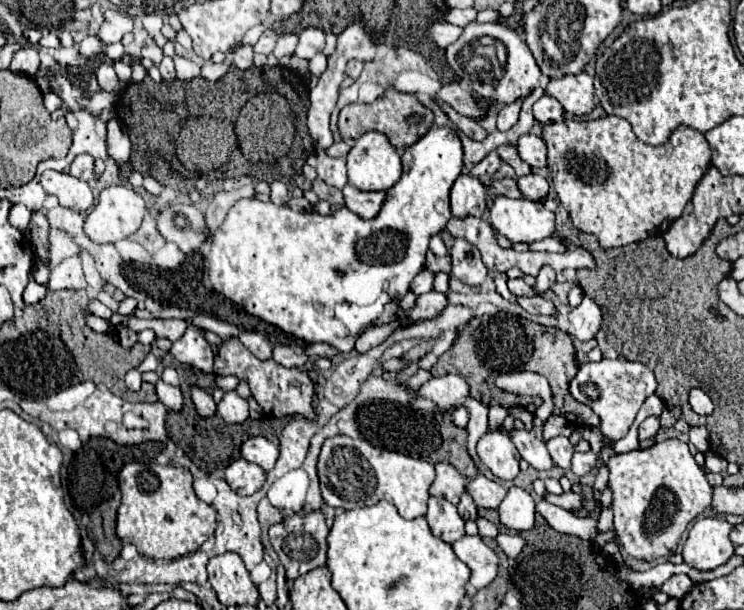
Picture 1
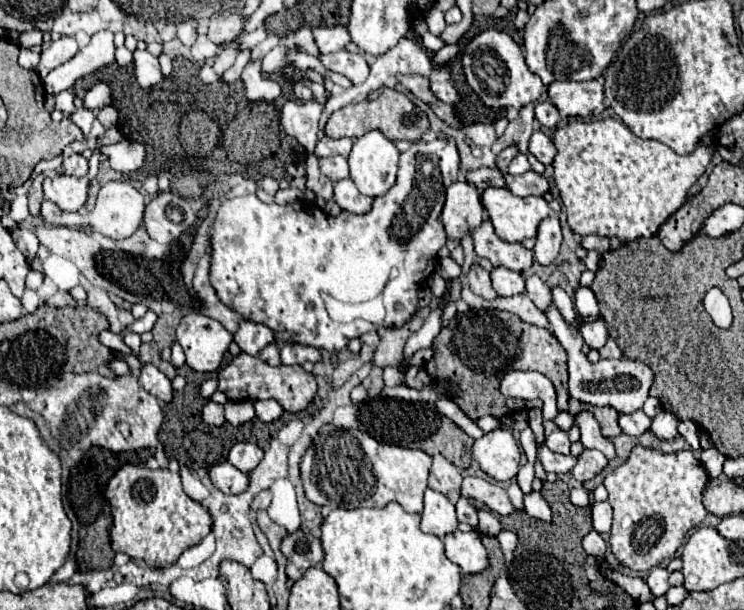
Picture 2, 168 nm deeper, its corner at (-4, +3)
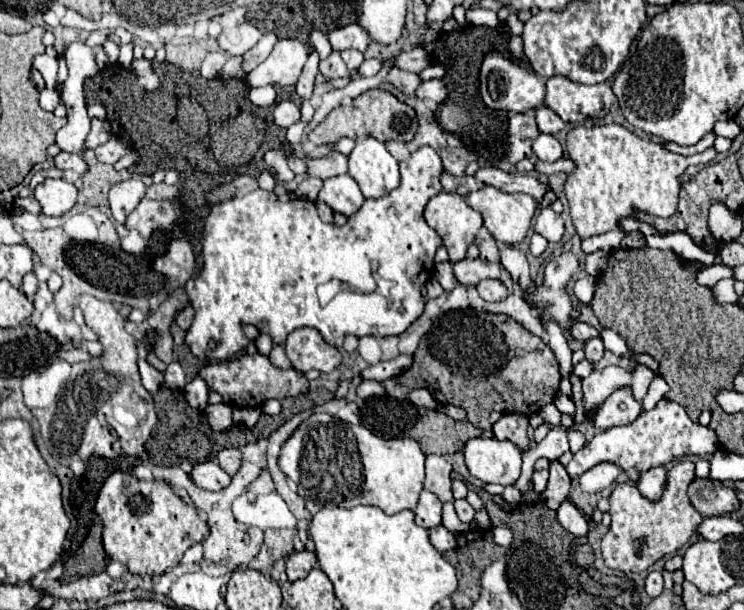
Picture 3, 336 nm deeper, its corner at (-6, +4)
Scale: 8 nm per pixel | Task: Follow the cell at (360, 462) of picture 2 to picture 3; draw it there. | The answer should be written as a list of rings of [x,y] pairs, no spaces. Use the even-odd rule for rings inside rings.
[[[312,414],[290,440],[282,446],[280,468],[298,486],[298,494],[320,506],[342,506],[352,508],[358,504],[370,504],[382,508],[386,514],[396,514],[400,510],[414,510],[416,500],[424,488],[424,452],[416,440],[386,440],[374,436],[364,426],[354,426],[334,418],[330,414]]]

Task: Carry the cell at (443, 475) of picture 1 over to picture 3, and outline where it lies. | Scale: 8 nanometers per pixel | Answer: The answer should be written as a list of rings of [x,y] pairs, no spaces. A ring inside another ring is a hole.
[[[426,456],[426,482],[424,488],[434,492],[442,502],[454,502],[452,496],[452,464],[440,456]]]

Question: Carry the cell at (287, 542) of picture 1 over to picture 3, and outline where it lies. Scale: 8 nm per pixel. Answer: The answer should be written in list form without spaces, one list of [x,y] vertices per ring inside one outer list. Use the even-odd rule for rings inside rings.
[[[298,550],[298,552],[292,552],[288,558],[286,558],[286,574],[288,574],[288,580],[294,582],[294,580],[300,580],[300,578],[306,578],[308,572],[318,564],[318,558],[316,558],[316,552],[314,550]]]

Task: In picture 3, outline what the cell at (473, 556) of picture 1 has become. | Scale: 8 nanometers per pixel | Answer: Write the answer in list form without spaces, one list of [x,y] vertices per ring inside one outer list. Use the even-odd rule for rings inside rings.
[[[444,526],[430,528],[430,542],[434,544],[434,548],[438,552],[450,552],[450,550],[458,550],[460,548],[456,534],[452,534],[450,530],[446,530]]]

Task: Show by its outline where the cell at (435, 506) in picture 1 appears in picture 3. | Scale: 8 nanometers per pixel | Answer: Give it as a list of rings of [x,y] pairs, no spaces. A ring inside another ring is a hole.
[[[422,490],[420,502],[418,502],[418,508],[414,510],[414,514],[416,514],[416,524],[426,530],[440,526],[442,524],[442,502],[438,500],[436,494]]]

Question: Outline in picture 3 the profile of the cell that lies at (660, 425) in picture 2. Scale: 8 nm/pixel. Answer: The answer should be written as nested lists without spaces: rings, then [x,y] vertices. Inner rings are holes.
[[[660,400],[654,410],[642,412],[632,424],[608,428],[604,434],[594,436],[584,448],[580,448],[574,454],[574,458],[566,466],[566,472],[570,474],[570,478],[578,478],[582,472],[600,462],[614,462],[630,476],[630,480],[636,482],[642,470],[668,464],[686,454],[708,456],[716,450],[718,450],[718,440],[712,428],[692,422],[680,404],[670,400]]]

